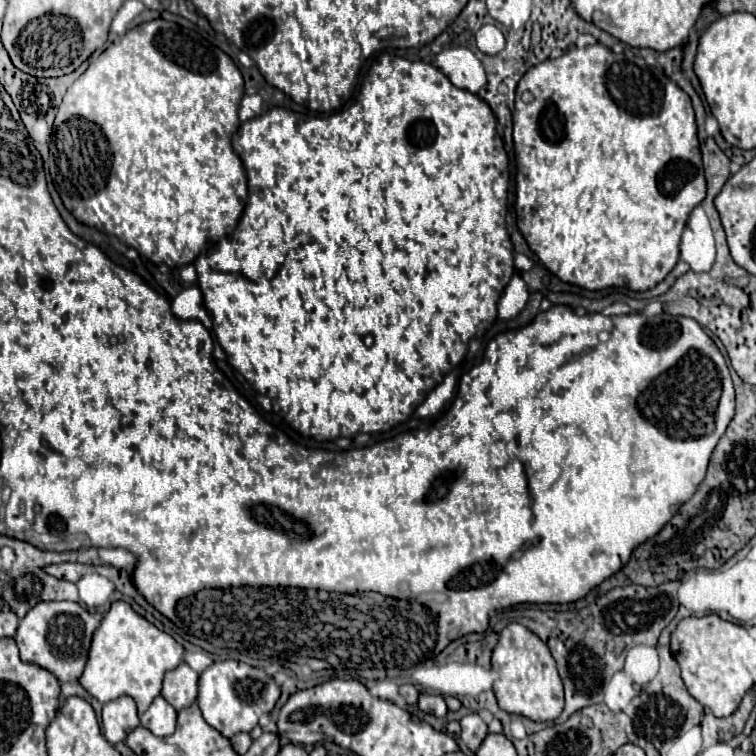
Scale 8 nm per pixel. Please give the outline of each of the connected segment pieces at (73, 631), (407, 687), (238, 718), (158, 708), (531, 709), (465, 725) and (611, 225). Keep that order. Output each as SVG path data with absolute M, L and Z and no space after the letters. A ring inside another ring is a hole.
M38 602L20 620L16 630L16 644L20 648L20 660L36 664L52 672L60 682L78 680L88 660L88 648L92 632L98 628L98 620L76 602Z
M404 684L400 686L400 696L406 700L406 704L416 704L418 702L418 688L412 684Z
M222 660L208 666L198 680L198 708L204 720L222 732L222 736L232 738L238 732L250 732L262 714L268 714L276 700L280 698L280 688L276 682L260 668L236 660Z
M158 696L154 704L140 714L140 722L154 736L170 736L176 728L176 710L162 696Z
M512 622L500 632L500 640L492 652L492 670L502 676L502 680L494 682L494 694L502 710L526 716L534 722L552 722L562 714L564 688L556 662L548 646L522 624Z
M468 714L460 720L460 726L462 726L462 732L460 732L460 740L474 752L478 750L480 742L486 738L488 734L488 728L486 728L486 722L478 716L478 714Z
M602 44L574 48L564 52L564 56L552 60L548 58L542 64L532 66L520 80L516 88L513 119L513 142L516 154L516 214L518 228L528 242L530 250L538 256L538 260L562 282L598 292L604 288L628 288L632 292L646 292L660 284L676 266L680 256L680 236L684 232L686 220L690 212L706 198L706 180L702 170L702 154L696 134L694 110L690 96L678 88L660 68L646 66L644 58L636 52L628 50L624 54L614 54L606 50ZM530 92L534 96L532 102L524 102L522 94Z

